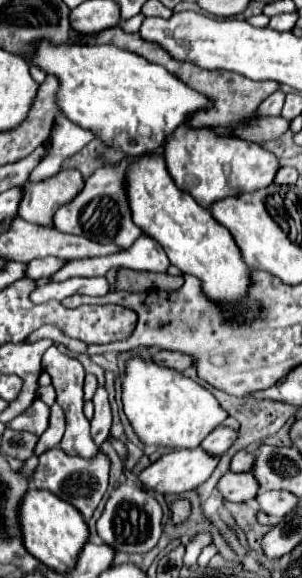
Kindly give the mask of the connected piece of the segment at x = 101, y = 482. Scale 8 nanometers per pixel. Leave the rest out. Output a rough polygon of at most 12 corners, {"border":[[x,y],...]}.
{"border":[[40,455],[32,489],[72,503],[88,521],[106,493],[110,459]]}

